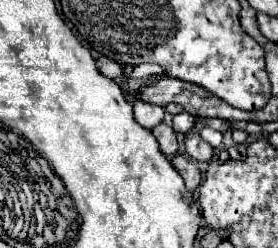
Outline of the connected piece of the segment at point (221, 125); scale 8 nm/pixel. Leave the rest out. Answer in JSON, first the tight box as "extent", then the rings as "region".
{"extent":[193,119,230,133],"region":[[[202,119],[201,122],[197,122],[193,128],[195,128],[195,130],[201,130],[203,126],[212,127],[221,133],[225,133],[230,128],[230,122],[222,119]]]}

